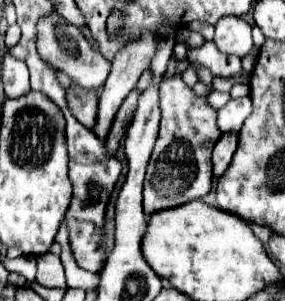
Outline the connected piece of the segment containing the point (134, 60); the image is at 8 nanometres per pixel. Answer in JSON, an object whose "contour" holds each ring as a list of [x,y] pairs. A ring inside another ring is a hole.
{"contour":[[[147,31],[147,33],[141,33],[141,37],[139,37],[139,39],[135,39],[135,41],[127,43],[127,45],[125,45],[125,47],[123,47],[117,55],[115,55],[113,65],[111,65],[111,73],[109,73],[109,77],[107,77],[105,85],[103,85],[103,91],[101,91],[101,99],[99,99],[99,113],[97,113],[97,125],[95,125],[95,129],[93,129],[93,133],[99,137],[99,141],[103,141],[103,137],[107,137],[107,131],[109,131],[109,127],[111,127],[113,119],[115,119],[117,109],[119,109],[119,107],[121,107],[121,103],[125,101],[127,93],[131,93],[131,91],[133,91],[133,87],[137,85],[137,81],[139,81],[141,73],[149,67],[149,63],[151,63],[151,57],[153,57],[155,49],[157,49],[155,33]]]}

